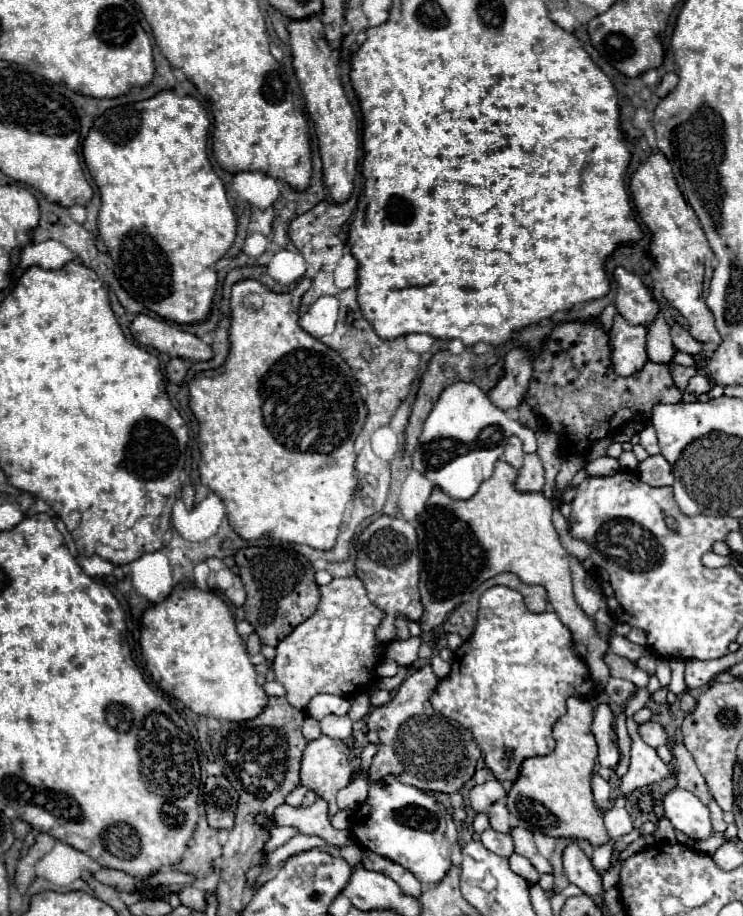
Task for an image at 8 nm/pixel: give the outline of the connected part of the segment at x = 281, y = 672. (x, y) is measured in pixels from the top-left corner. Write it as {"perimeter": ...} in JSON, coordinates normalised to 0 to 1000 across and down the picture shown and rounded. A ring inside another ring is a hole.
{"perimeter":[[[482,630],[447,632],[447,636],[431,641],[431,650],[425,669],[377,700],[366,724],[371,743],[385,752],[385,763],[401,774],[409,774],[417,761],[428,757],[468,761],[490,754],[511,722],[503,711],[509,702],[503,687],[514,667],[495,654],[490,636]]]}

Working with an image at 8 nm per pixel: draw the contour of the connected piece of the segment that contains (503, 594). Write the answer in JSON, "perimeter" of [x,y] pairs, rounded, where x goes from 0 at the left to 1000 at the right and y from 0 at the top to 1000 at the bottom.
{"perimeter":[[[659,641],[646,652],[641,684],[633,698],[614,709],[606,737],[592,743],[579,767],[595,781],[614,785],[622,794],[633,796],[643,816],[651,822],[654,837],[681,857],[697,848],[703,829],[713,824],[738,824],[746,818],[743,791],[762,778],[762,763],[767,759],[794,763],[799,748],[791,739],[786,719],[773,713],[767,687],[756,682],[746,667],[716,669],[708,665],[705,654],[686,641]]]}

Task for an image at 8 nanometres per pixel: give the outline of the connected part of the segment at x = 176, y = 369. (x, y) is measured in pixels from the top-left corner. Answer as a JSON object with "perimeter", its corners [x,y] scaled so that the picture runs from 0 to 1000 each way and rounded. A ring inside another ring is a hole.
{"perimeter":[[[234,390],[223,396],[223,412],[231,418],[245,418],[245,414],[250,412],[250,405],[253,405],[253,396],[240,390]]]}

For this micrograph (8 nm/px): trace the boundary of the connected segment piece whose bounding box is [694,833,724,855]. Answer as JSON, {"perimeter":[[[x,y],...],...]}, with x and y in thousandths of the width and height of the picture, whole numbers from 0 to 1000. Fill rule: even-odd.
{"perimeter":[[[961,912],[961,914],[956,914],[956,916],[950,916],[950,918],[942,918],[942,920],[937,920],[934,925],[937,925],[937,929],[942,929],[942,931],[950,931],[950,933],[958,933],[969,922],[974,920],[974,914],[972,912]]]}

